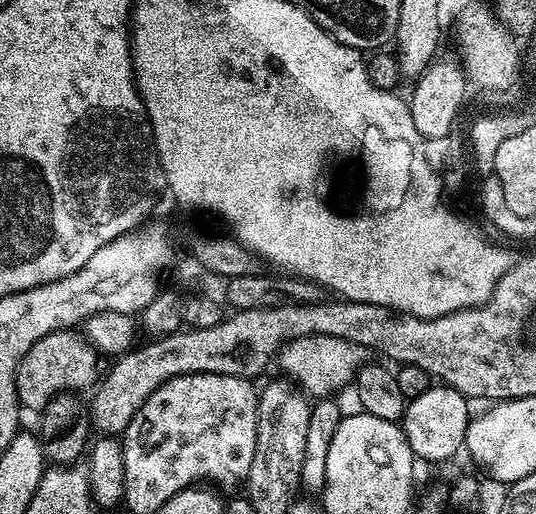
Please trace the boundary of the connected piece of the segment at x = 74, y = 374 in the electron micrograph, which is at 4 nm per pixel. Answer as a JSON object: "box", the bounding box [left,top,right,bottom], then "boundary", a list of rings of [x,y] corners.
{"box":[16,328,97,412],"boundary":[[[68,328],[50,332],[42,336],[42,340],[38,340],[38,344],[34,344],[26,356],[22,356],[16,373],[16,391],[25,411],[41,412],[56,394],[64,391],[80,392],[83,386],[91,387],[97,381],[97,351],[79,333],[72,333],[76,332]]]}

